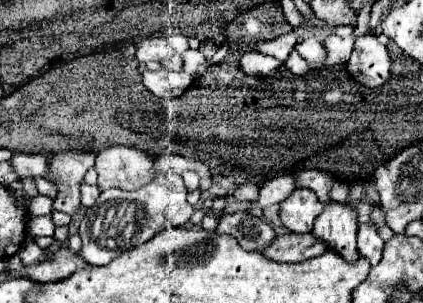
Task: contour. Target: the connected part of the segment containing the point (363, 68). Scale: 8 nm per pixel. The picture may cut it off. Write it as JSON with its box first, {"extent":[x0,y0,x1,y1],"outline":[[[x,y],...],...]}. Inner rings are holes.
{"extent":[346,35,390,87],"outline":[[[362,35],[356,39],[352,57],[346,63],[354,81],[364,87],[380,87],[390,77],[388,49],[378,43],[376,35]]]}

